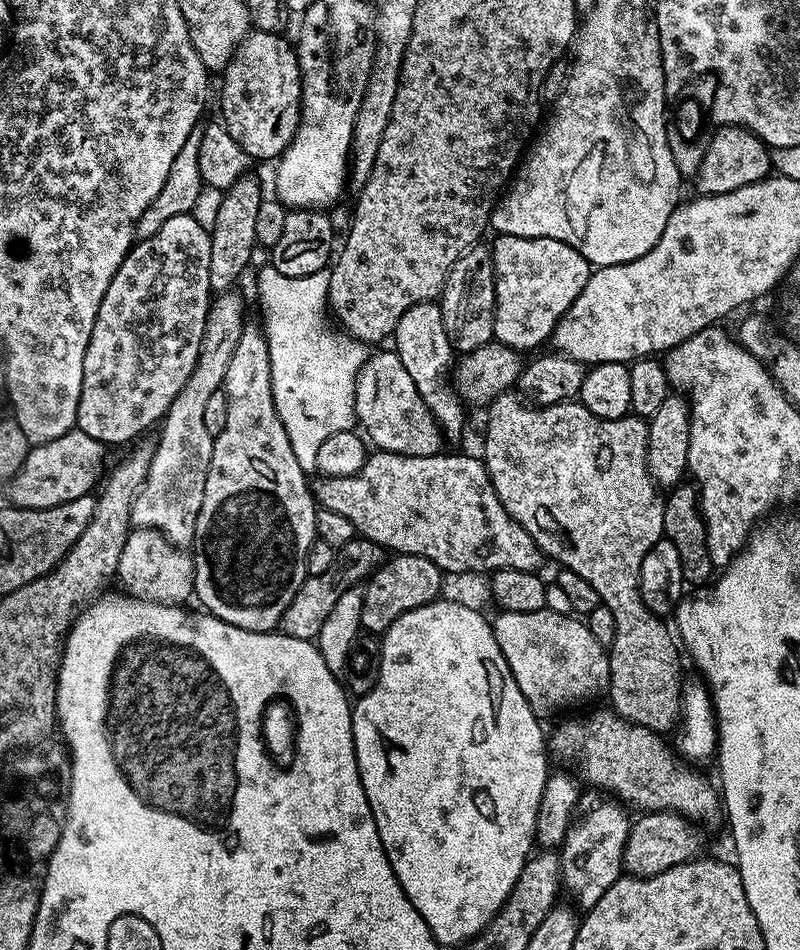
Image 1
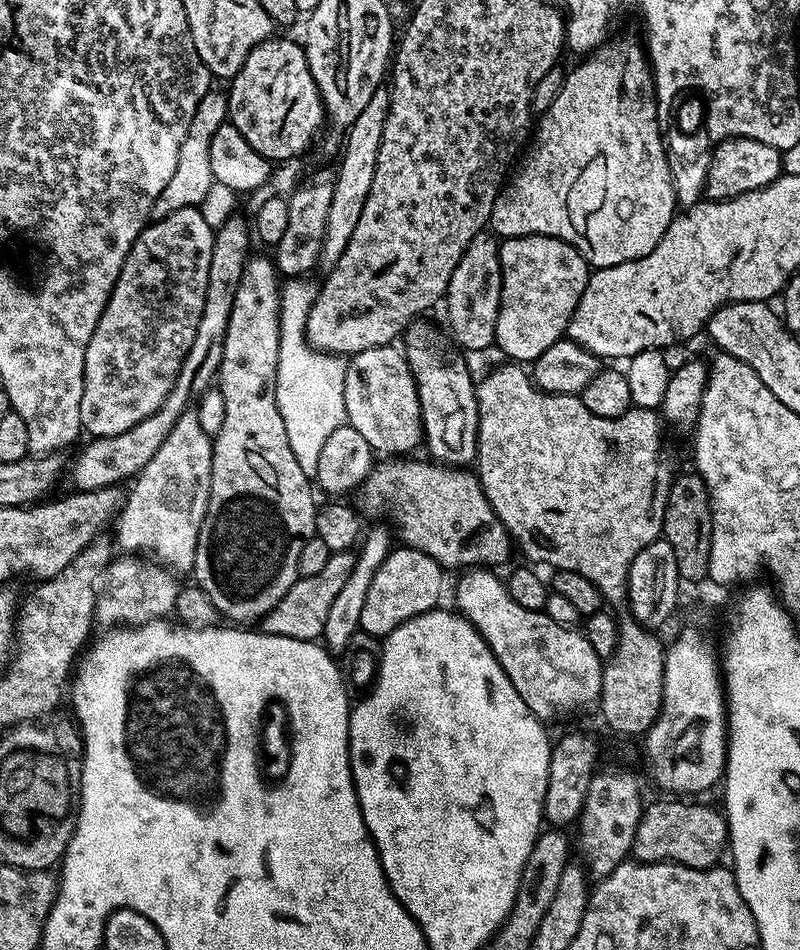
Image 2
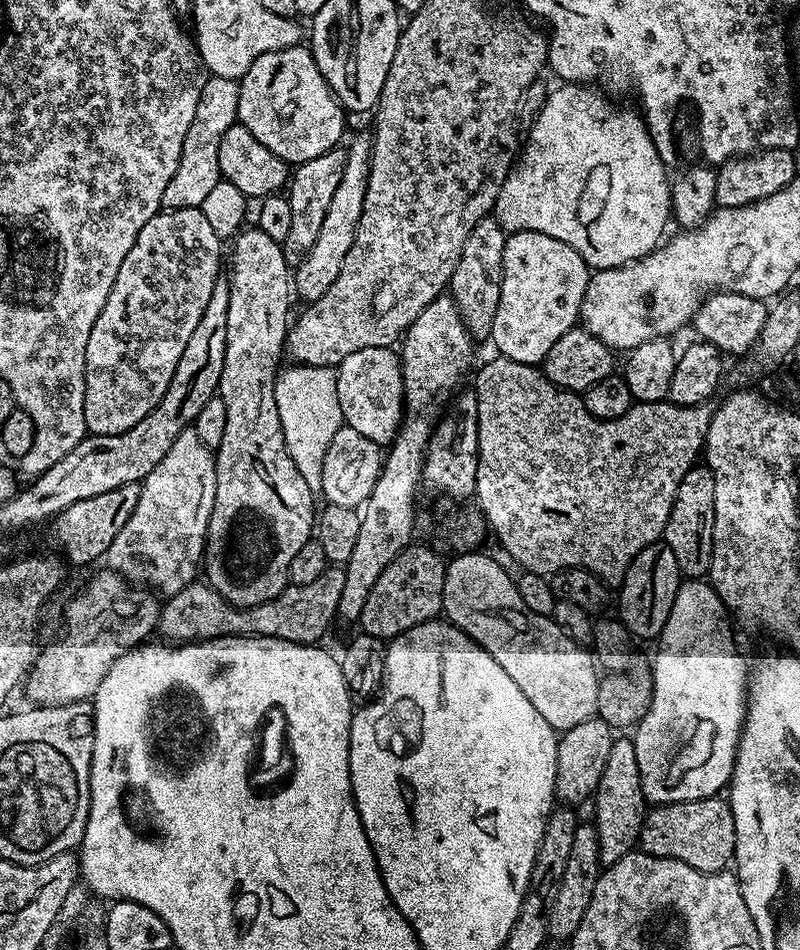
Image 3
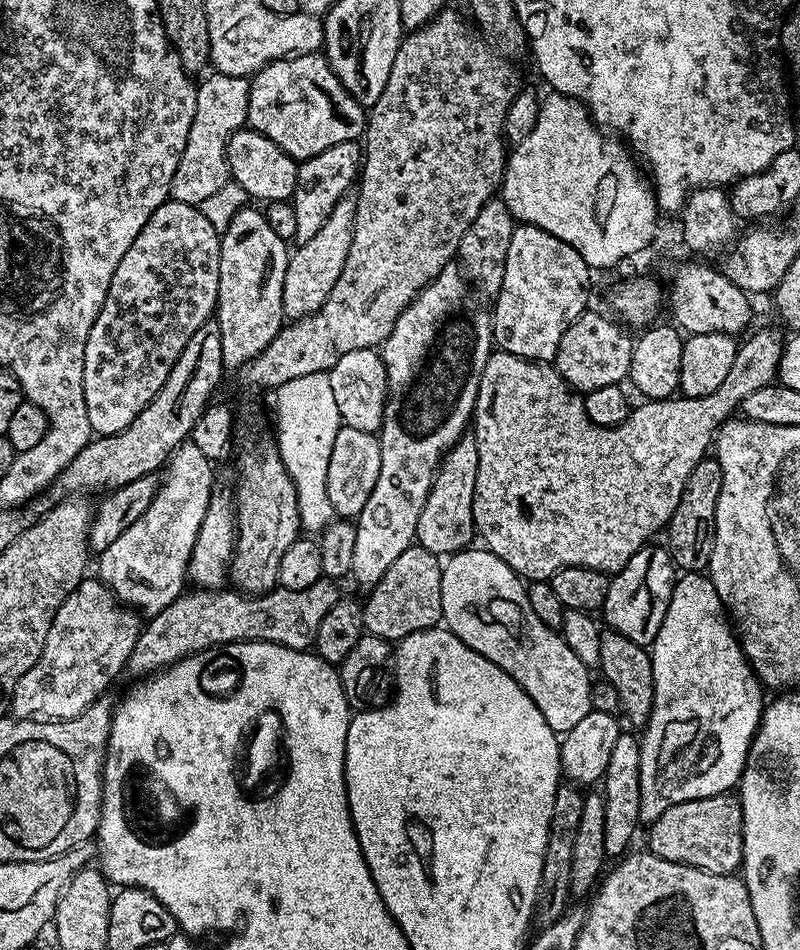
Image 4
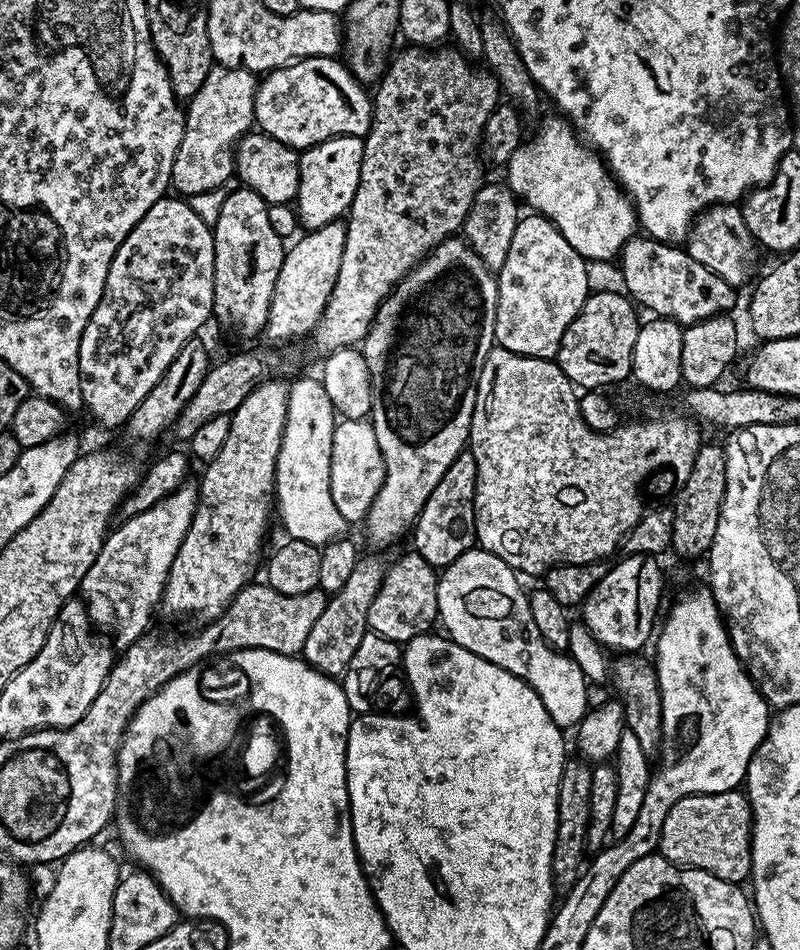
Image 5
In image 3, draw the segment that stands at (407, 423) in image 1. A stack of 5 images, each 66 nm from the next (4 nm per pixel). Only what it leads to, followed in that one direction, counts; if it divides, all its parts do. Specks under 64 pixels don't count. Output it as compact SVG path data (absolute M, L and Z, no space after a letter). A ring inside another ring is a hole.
M367 348L350 354L335 369L336 397L344 415L344 424L358 430L362 438L370 438L381 446L391 445L404 415L404 376L400 373L400 358L392 348Z

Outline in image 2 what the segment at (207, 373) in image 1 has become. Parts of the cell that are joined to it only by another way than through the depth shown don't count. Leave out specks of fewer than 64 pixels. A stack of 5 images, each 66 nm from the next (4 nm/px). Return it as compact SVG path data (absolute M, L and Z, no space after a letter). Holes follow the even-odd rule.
M195 410L184 412L182 418L174 422L174 430L170 430L166 442L158 446L158 454L154 454L139 476L131 481L132 489L127 489L124 506L115 521L114 540L121 553L147 554L177 574L192 572L204 515L208 512L212 442L213 437L202 430Z

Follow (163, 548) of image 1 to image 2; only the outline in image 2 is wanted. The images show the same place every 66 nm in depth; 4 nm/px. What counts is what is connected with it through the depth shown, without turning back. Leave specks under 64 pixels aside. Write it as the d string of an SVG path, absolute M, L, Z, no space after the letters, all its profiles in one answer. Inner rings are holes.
M124 554L113 559L104 573L102 587L96 597L95 623L105 624L103 627L111 630L117 626L135 626L151 620L165 619L175 609L182 587L181 581L176 580L179 580L177 573L159 562L148 558L141 559L139 555Z

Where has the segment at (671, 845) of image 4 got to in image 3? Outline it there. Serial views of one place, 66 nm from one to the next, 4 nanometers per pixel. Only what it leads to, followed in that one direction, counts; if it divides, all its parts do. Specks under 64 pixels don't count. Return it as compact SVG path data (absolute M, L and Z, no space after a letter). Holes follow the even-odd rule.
M708 796L704 800L687 800L653 807L640 827L639 847L652 856L686 862L699 872L722 872L736 855L734 814L727 799Z

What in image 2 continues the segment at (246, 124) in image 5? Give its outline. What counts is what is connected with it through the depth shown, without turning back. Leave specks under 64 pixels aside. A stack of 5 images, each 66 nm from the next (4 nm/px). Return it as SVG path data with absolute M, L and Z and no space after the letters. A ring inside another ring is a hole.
M221 90L208 91L198 102L198 110L194 110L194 118L190 122L190 130L186 130L186 138L182 142L182 150L178 150L178 166L174 166L174 174L170 182L166 182L166 190L158 194L158 202L154 202L152 216L159 218L174 214L174 210L195 208L202 204L206 194L213 184L212 171L210 170L210 140L228 120L228 93Z

